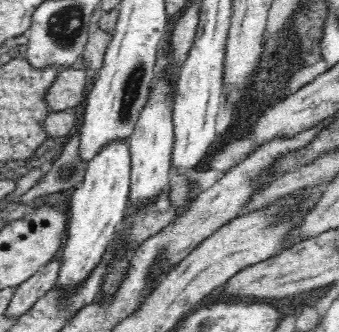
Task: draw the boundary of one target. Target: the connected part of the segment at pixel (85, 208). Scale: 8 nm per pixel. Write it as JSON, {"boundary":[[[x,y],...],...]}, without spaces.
{"boundary":[[[128,138],[110,139],[88,161],[83,186],[74,191],[71,197],[71,206],[68,209],[68,233],[63,250],[59,254],[62,259],[61,273],[57,277],[57,284],[63,290],[74,288],[85,276],[101,261],[101,256],[109,242],[115,239],[122,217],[126,214],[129,204],[129,191],[131,191],[131,152]]]}

